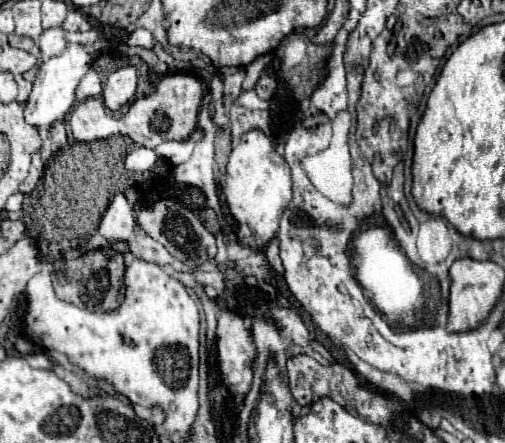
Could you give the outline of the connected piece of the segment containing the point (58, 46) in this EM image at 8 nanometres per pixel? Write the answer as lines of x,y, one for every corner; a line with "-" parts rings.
50,28
50,30
42,32
42,36
38,40
38,48
42,52
42,58
52,58
52,56
58,56
60,52
64,52
66,44
70,44
70,42
84,44
82,38
84,36
80,32
70,34
64,28

